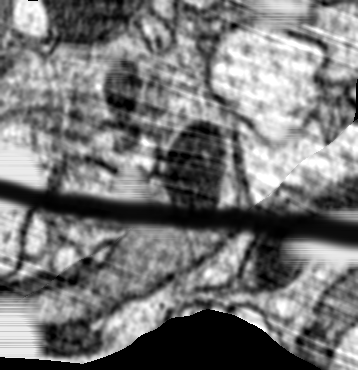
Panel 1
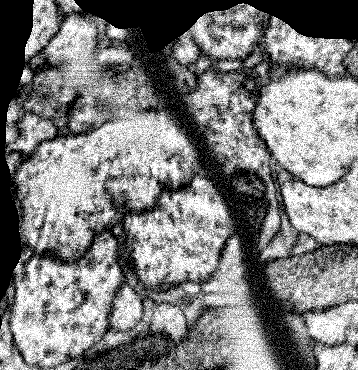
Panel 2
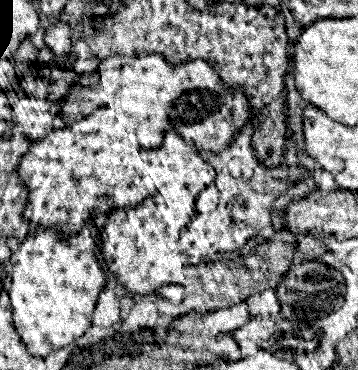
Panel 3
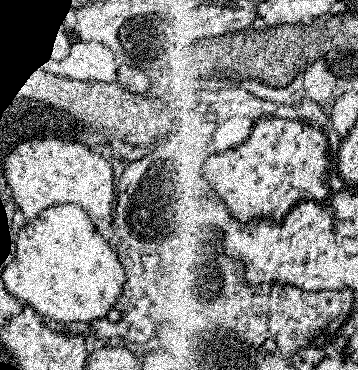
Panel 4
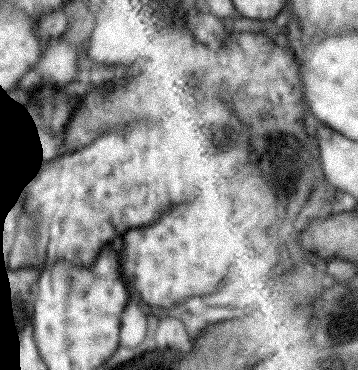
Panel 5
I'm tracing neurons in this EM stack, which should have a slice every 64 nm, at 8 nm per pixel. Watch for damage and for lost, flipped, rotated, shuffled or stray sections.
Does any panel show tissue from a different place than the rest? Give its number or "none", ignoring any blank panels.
none

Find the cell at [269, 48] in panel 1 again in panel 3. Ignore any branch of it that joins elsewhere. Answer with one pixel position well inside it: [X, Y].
[345, 66]

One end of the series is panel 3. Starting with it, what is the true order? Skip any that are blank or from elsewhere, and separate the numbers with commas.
3, 5, 2, 4, 1

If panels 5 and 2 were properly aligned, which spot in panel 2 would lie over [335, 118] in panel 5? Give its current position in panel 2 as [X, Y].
[294, 165]

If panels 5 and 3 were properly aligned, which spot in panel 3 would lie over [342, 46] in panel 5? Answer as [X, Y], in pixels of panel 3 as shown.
[333, 26]

